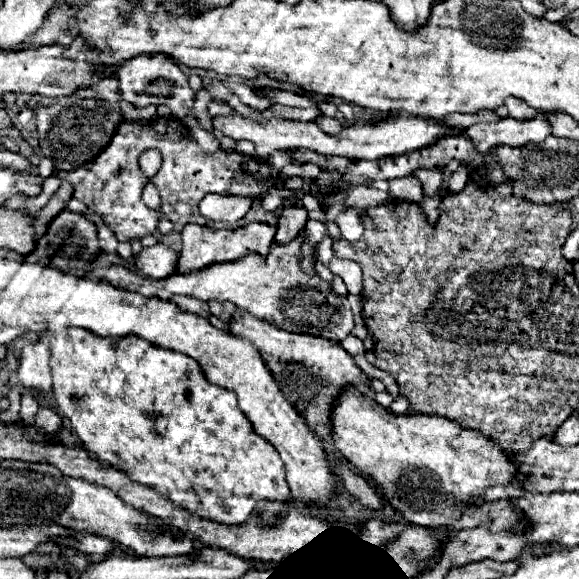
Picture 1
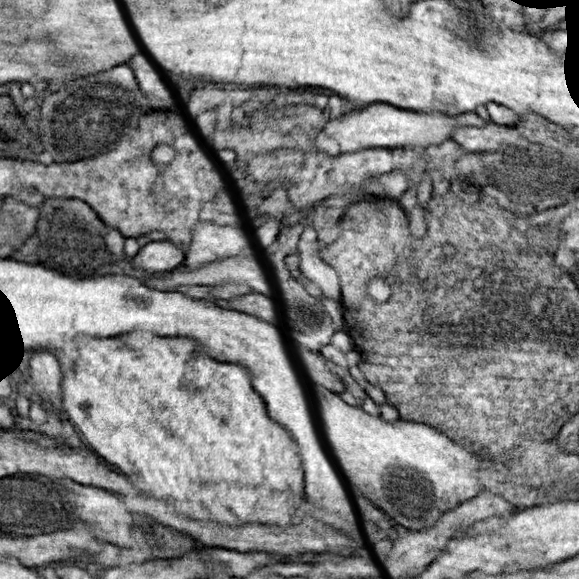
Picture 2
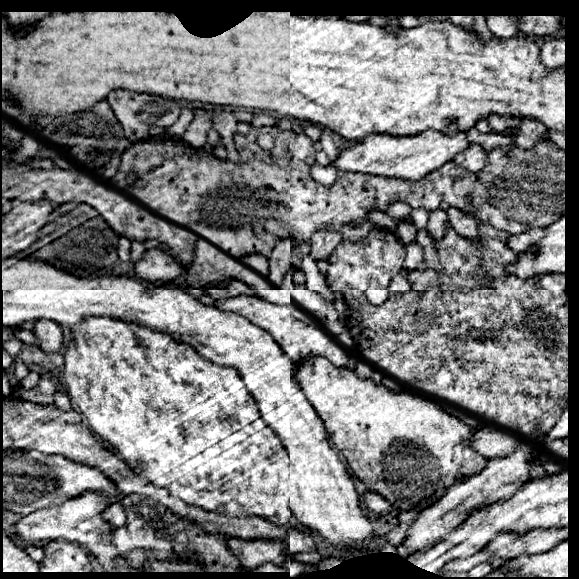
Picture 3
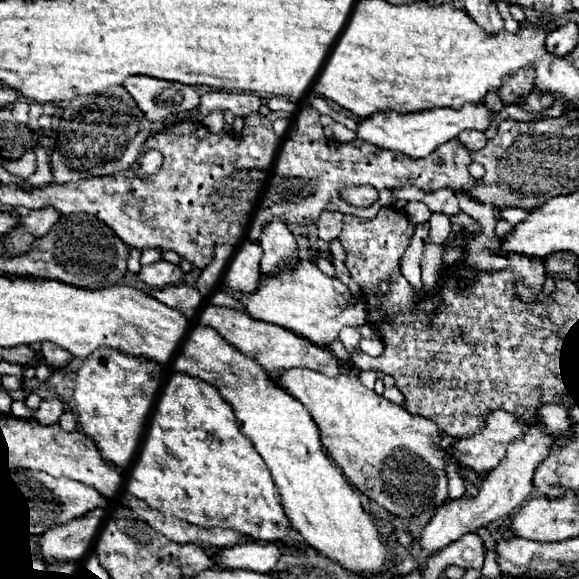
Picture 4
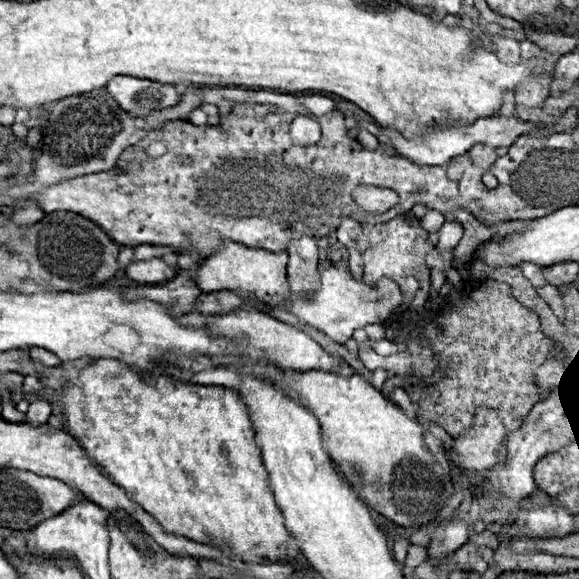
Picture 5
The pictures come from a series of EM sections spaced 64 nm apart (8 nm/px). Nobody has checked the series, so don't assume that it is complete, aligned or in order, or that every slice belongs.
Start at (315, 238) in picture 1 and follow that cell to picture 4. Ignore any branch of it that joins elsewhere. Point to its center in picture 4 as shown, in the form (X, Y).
(301, 298)

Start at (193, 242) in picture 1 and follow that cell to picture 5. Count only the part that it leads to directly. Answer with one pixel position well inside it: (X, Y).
(260, 276)

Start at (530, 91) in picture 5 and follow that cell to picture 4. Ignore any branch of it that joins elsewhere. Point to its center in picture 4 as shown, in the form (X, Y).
(520, 86)

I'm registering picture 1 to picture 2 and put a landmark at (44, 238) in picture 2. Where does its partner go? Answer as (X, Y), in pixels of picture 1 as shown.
(42, 242)

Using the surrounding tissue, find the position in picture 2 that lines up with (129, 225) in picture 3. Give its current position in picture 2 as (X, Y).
(125, 221)

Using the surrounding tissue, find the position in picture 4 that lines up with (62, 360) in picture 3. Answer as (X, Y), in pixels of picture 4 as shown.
(68, 383)

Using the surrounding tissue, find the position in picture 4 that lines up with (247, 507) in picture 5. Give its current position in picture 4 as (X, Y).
(248, 491)

